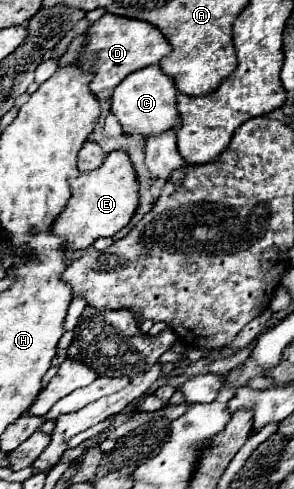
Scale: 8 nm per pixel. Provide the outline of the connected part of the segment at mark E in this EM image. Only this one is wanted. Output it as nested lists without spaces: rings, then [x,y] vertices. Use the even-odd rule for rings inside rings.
[[[112,151],[98,169],[82,173],[72,181],[72,195],[64,211],[52,223],[52,233],[64,237],[64,251],[88,249],[98,237],[112,237],[120,231],[138,207],[138,181],[136,171],[124,151]]]

